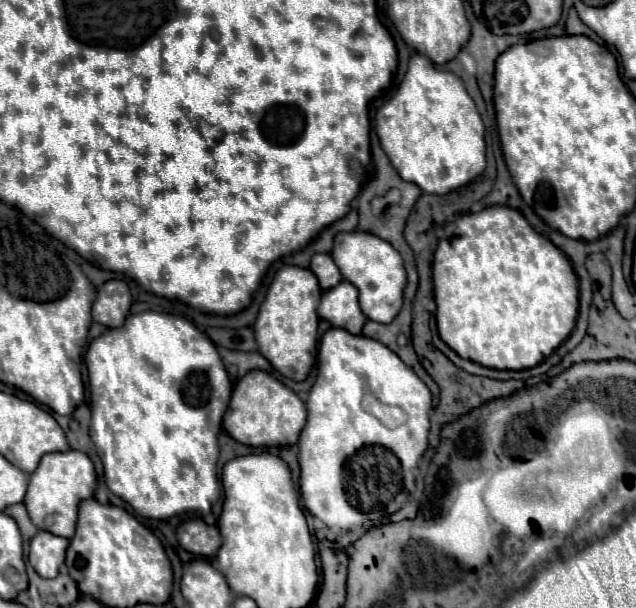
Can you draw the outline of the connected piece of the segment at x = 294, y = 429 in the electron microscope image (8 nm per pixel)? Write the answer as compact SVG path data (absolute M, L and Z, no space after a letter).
M251 370L237 382L229 410L223 418L223 428L227 430L227 434L233 440L251 448L297 444L303 426L305 426L305 404L297 398L293 390L289 390L277 378L261 370Z

